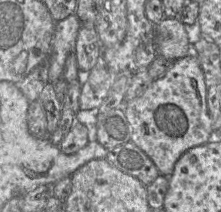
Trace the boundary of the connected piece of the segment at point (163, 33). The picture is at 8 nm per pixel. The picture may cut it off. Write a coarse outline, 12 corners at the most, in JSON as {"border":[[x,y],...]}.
{"border":[[155,25],[157,56],[176,61],[192,52],[185,25]]}

